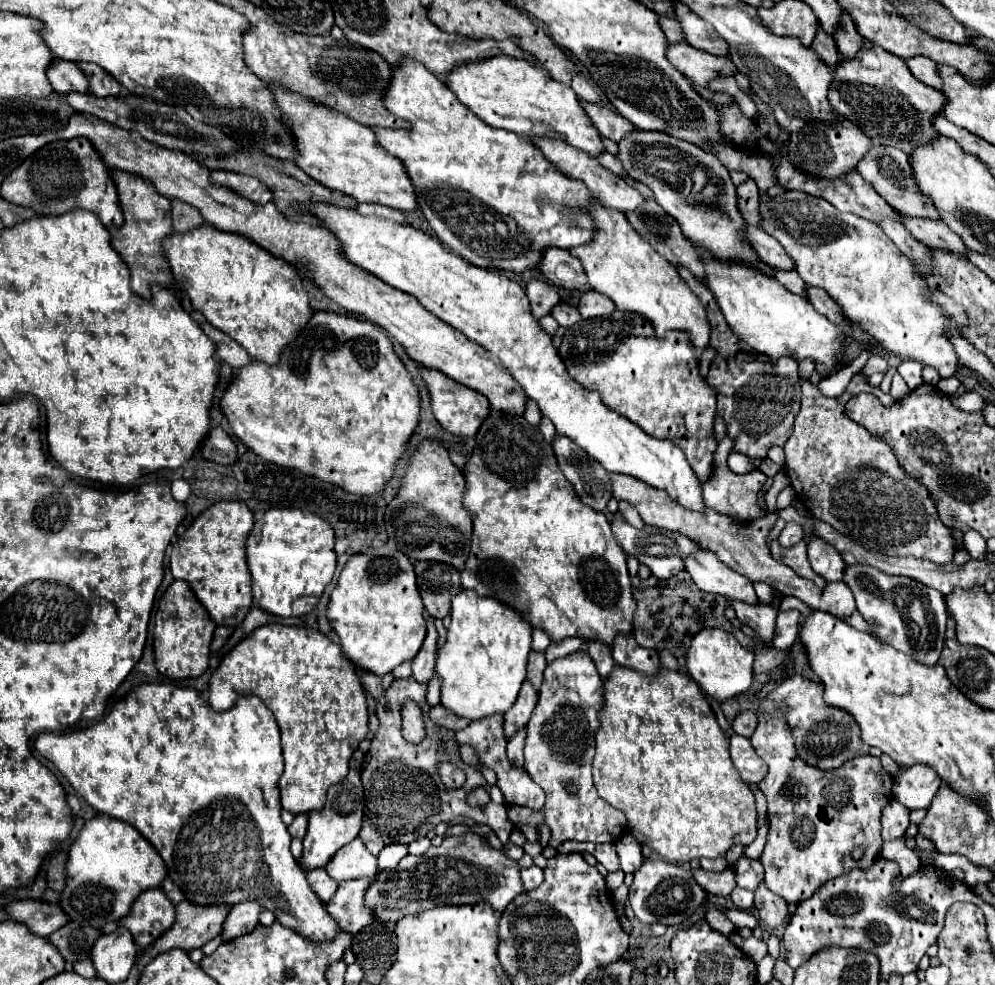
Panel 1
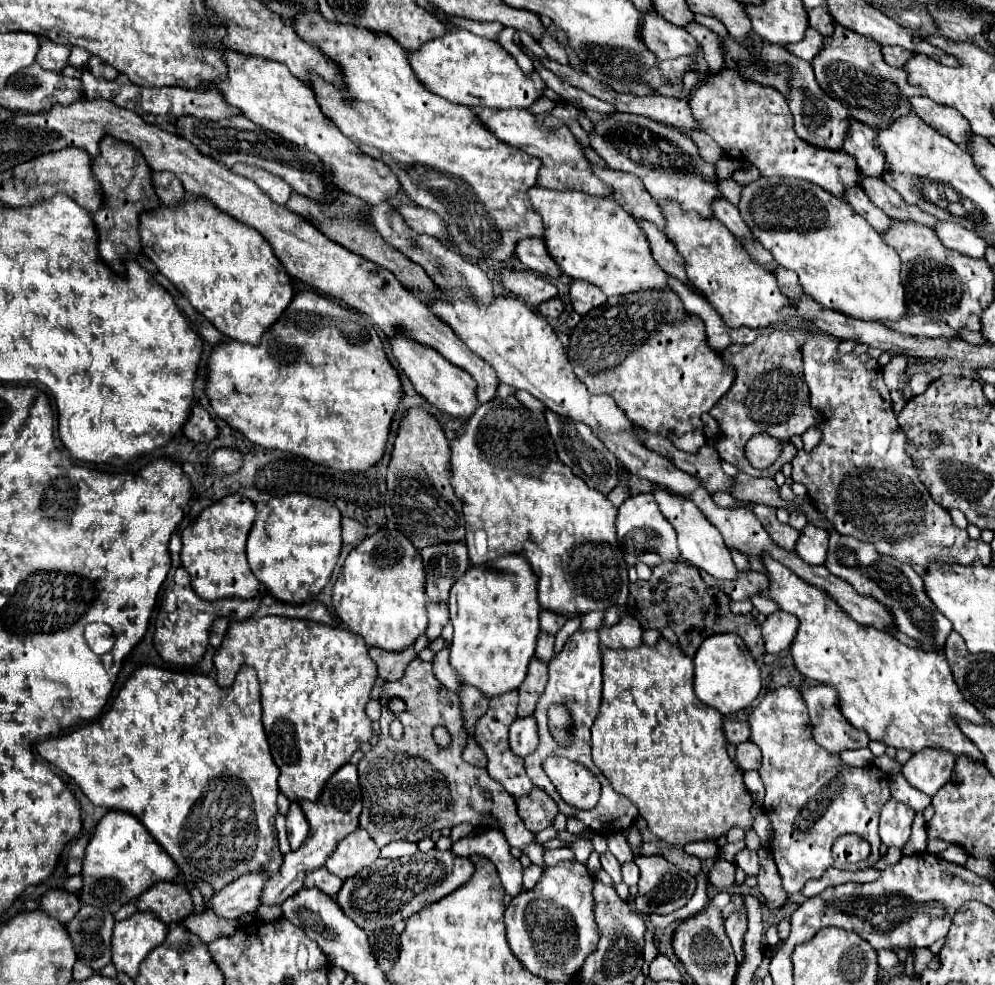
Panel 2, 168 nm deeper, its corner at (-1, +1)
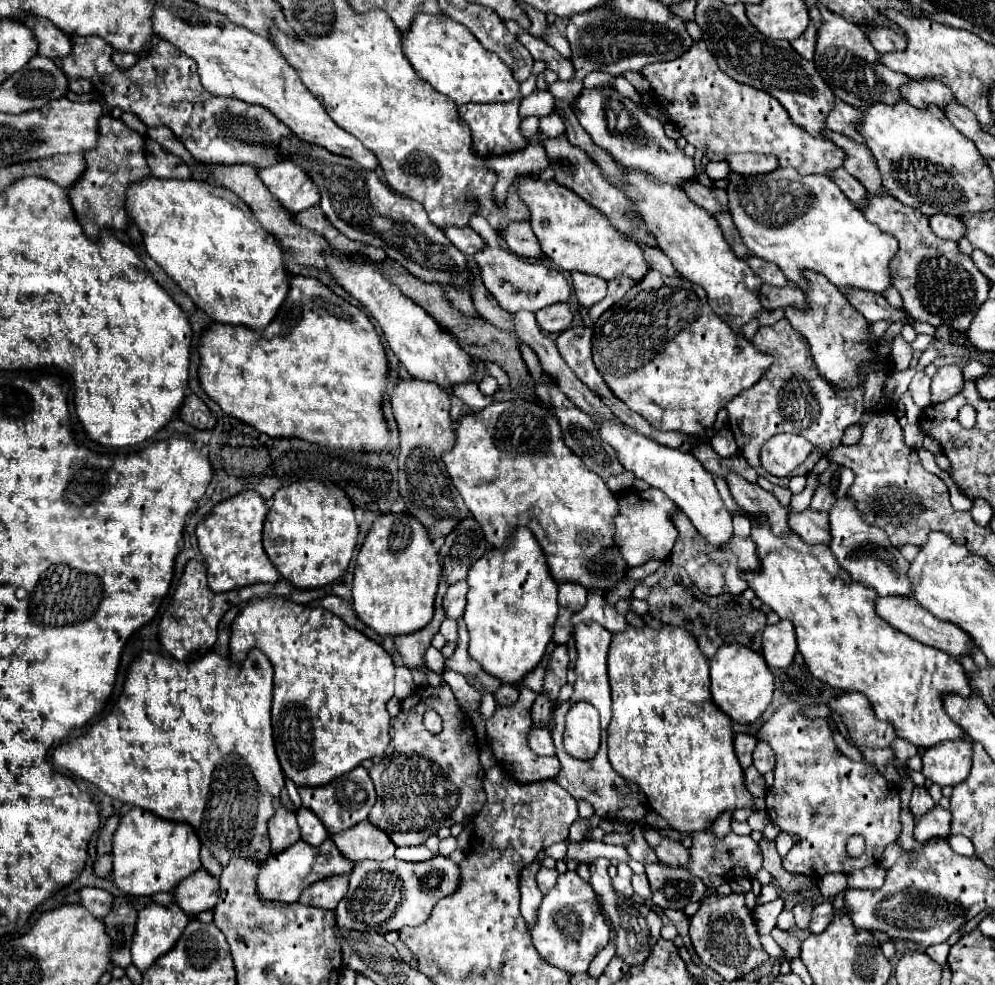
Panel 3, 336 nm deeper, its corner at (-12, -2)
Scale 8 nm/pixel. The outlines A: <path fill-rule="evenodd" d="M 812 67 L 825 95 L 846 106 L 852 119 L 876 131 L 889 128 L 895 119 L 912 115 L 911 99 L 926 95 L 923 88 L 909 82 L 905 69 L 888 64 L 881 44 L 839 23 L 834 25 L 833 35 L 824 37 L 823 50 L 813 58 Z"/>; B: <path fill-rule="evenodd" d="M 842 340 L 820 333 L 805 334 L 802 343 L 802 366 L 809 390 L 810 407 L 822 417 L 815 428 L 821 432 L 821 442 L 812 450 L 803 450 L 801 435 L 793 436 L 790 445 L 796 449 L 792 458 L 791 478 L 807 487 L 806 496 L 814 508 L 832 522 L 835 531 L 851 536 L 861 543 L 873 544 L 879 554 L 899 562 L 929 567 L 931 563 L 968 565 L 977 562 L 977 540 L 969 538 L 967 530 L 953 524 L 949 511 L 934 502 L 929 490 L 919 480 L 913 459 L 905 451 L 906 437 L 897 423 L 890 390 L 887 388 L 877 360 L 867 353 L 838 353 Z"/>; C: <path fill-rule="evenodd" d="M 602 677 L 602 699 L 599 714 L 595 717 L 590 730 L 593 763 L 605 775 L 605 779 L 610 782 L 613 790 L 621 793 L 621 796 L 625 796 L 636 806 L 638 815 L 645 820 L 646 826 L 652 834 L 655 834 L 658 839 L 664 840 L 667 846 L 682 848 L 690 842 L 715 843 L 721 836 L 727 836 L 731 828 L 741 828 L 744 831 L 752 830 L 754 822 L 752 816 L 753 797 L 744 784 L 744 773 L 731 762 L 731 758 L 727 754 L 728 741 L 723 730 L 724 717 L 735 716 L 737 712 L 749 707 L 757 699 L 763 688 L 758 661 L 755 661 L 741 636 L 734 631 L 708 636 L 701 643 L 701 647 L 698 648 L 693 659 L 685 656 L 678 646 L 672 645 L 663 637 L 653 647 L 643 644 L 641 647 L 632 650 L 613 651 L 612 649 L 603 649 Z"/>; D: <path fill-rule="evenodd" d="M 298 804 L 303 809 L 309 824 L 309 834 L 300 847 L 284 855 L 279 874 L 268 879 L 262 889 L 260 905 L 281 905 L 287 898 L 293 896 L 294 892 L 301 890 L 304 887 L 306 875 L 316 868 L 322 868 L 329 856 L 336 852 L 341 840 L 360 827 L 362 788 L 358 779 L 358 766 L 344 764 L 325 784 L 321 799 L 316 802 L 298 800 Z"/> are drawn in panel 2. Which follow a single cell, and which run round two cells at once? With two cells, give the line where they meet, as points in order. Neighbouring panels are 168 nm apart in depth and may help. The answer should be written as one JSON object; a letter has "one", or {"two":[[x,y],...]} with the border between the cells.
{"A":"one","B":"one","C":{"two":[[693,659],[694,693],[724,716]]},"D":"one"}

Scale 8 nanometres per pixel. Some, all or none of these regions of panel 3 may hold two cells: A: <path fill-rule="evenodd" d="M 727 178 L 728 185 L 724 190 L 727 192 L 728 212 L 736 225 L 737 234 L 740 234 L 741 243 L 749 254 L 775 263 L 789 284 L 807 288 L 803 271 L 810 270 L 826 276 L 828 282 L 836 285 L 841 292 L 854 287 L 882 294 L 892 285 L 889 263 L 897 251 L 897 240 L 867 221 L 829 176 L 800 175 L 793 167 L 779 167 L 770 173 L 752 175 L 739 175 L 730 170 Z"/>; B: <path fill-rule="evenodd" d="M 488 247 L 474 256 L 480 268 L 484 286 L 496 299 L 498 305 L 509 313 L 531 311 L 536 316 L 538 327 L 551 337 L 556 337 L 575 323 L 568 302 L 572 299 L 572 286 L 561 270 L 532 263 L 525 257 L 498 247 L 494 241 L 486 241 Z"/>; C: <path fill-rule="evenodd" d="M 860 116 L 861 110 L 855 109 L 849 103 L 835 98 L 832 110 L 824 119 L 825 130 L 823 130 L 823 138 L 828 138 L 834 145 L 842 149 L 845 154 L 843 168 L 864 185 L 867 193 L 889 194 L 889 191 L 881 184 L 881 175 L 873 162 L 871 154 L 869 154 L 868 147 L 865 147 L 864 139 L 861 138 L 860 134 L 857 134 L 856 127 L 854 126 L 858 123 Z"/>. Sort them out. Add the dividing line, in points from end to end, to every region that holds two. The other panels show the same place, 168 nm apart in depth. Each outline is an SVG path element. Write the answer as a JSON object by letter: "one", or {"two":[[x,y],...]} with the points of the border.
{"A":"one","B":{"two":[[567,303],[560,302],[544,306],[535,314]]},"C":{"two":[[825,128],[841,132],[854,141],[864,144]]}}

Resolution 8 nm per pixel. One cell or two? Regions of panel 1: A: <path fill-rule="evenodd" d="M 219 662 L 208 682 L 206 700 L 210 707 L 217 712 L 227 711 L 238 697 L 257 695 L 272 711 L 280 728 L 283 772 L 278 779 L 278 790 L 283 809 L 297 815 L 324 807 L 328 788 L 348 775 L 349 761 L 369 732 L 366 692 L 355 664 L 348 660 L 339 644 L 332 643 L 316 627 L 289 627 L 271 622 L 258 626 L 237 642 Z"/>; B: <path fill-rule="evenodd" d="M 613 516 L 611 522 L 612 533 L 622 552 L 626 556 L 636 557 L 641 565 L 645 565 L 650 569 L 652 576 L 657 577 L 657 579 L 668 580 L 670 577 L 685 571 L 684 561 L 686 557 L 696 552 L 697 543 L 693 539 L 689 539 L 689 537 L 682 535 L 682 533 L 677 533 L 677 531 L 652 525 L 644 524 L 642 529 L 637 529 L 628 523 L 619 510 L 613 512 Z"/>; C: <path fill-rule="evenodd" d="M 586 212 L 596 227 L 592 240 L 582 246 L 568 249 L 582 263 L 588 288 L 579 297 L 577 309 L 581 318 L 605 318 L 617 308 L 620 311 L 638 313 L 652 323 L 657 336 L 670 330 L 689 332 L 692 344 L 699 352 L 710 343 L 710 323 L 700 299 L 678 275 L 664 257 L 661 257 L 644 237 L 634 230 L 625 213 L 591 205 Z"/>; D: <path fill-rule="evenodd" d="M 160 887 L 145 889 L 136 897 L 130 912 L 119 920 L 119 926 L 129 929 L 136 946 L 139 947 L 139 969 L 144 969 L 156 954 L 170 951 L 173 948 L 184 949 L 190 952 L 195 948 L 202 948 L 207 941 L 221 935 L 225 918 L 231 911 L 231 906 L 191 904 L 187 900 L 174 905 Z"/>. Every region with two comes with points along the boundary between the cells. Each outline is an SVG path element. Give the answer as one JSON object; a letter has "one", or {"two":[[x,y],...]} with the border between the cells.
{"A":"one","B":"one","C":{"two":[[588,288],[591,287],[605,294],[617,307]]},"D":{"two":[[175,905],[175,917],[172,924],[140,951]]}}

